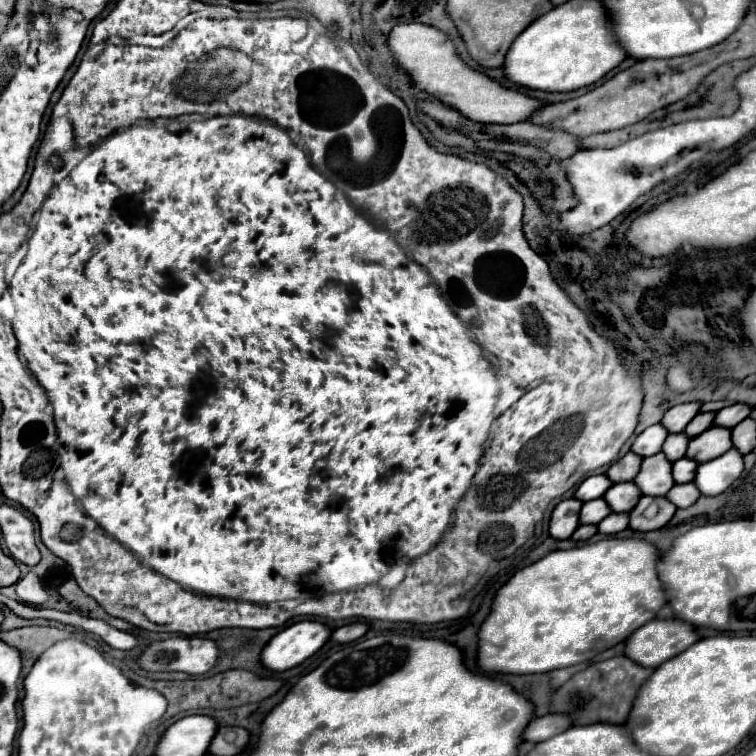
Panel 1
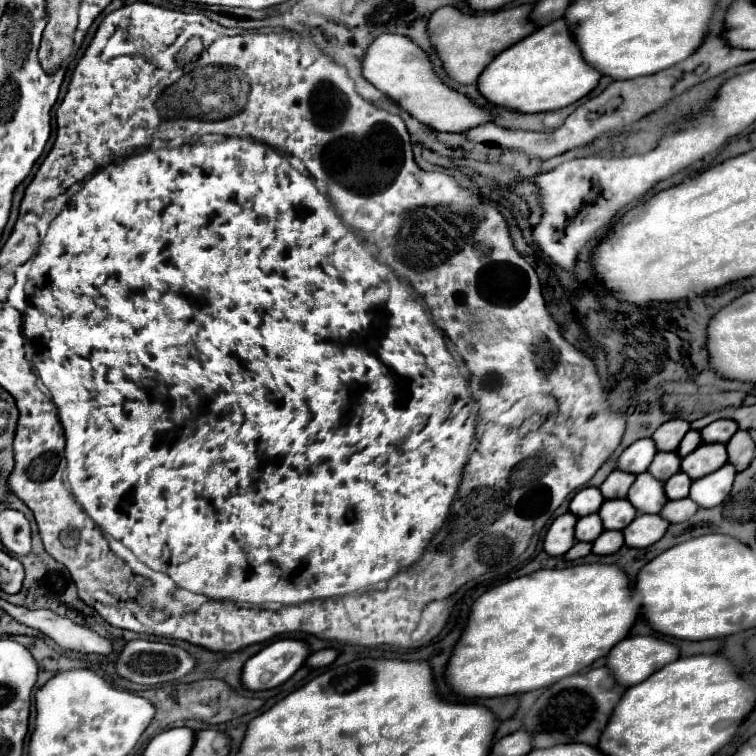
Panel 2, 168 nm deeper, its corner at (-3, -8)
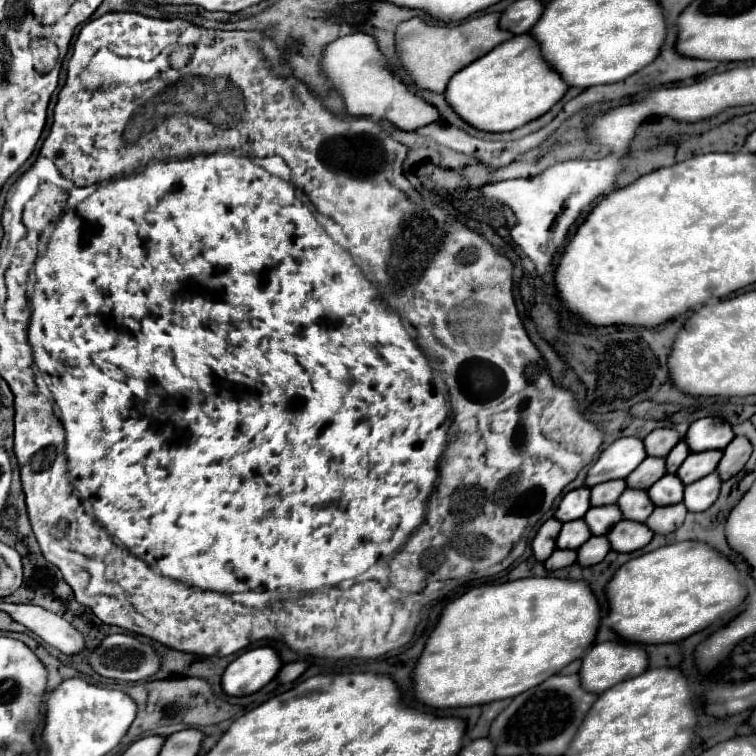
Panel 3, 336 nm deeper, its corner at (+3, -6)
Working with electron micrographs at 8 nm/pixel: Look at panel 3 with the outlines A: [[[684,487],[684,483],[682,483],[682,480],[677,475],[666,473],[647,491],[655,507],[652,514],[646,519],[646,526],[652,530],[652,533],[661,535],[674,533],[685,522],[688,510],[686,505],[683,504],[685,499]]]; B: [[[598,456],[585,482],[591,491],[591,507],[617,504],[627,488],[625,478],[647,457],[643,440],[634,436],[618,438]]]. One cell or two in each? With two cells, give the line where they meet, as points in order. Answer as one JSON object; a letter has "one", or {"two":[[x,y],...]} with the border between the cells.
{"A":{"two":[[682,502],[679,501],[655,507]]},"B":{"two":[[624,479],[617,478],[602,481],[589,489]]}}

